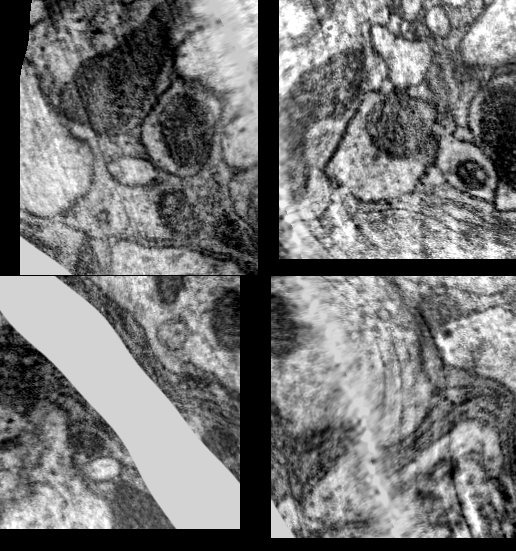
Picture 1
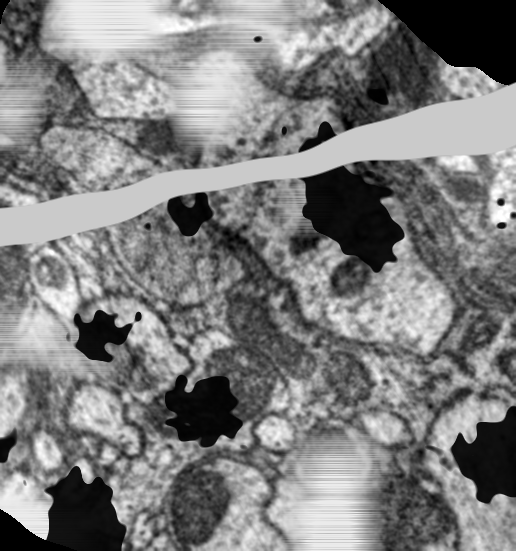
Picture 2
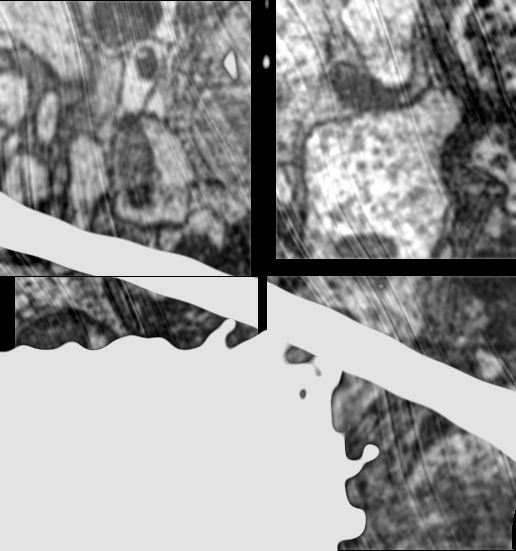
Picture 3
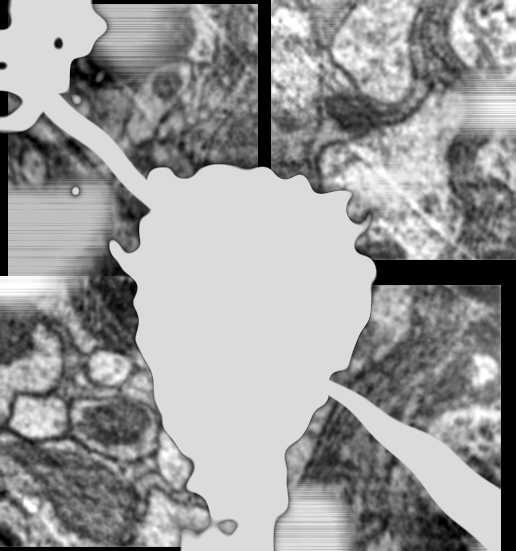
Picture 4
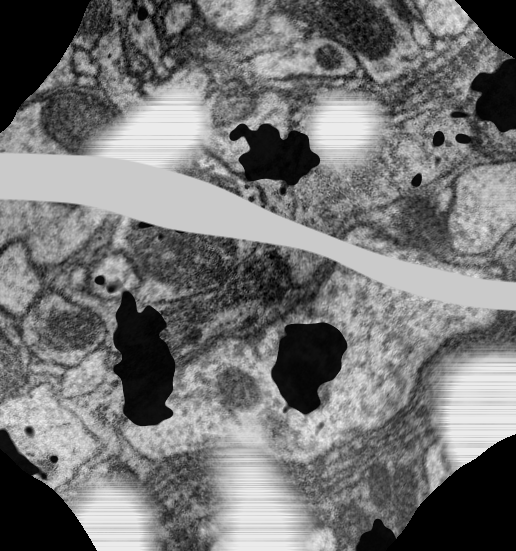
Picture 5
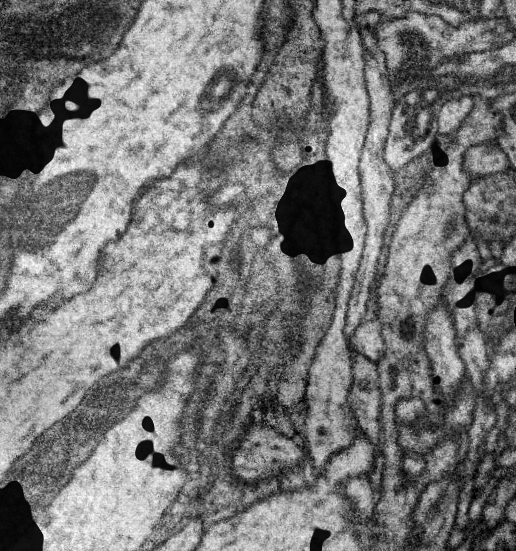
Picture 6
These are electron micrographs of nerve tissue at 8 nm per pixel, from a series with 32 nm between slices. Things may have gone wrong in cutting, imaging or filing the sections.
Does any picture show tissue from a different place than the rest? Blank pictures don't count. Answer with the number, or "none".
6

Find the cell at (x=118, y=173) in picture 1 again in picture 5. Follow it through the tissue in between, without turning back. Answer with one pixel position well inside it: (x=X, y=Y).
(x=81, y=381)

